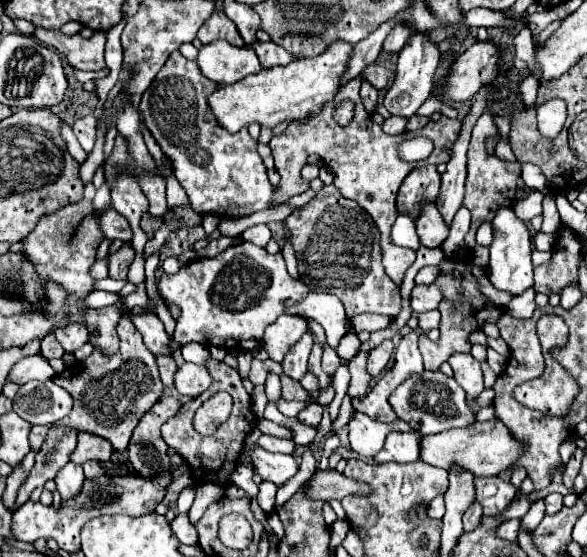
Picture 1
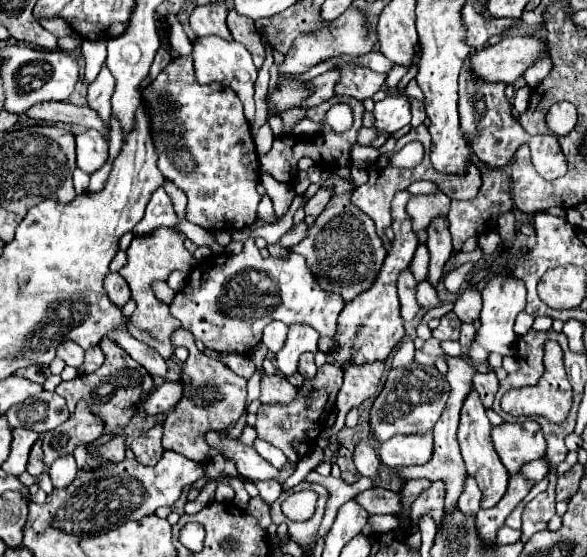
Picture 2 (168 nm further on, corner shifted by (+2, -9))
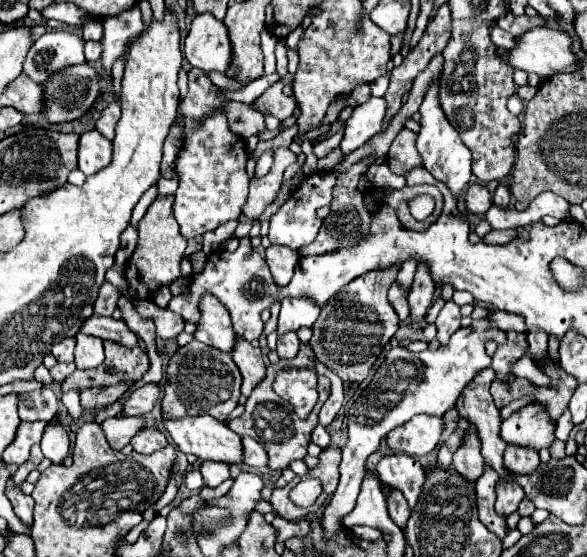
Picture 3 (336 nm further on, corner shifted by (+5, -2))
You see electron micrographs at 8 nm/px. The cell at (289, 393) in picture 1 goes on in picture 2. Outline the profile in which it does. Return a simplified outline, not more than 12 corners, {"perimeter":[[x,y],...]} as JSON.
{"perimeter":[[263,375],[261,403],[289,403],[295,387],[283,375]]}

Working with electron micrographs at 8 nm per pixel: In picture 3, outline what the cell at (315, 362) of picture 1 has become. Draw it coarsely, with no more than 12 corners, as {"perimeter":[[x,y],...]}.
{"perimeter":[[296,334],[278,338],[278,356],[292,360],[300,350]]}

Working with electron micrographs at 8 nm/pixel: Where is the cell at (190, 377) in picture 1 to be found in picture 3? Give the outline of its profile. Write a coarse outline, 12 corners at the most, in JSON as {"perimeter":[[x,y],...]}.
{"perimeter":[[158,384],[134,390],[122,416],[144,416],[160,398]]}

